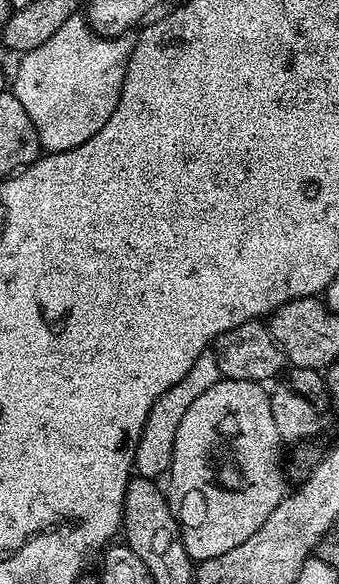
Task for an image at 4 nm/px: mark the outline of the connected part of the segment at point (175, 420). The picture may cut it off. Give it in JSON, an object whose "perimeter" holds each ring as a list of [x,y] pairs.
{"perimeter":[[[208,349],[201,357],[197,357],[197,361],[193,361],[193,369],[189,369],[189,373],[185,373],[185,377],[181,377],[181,381],[177,381],[177,385],[173,385],[173,389],[166,391],[153,405],[153,409],[149,409],[149,417],[145,417],[145,429],[141,429],[135,450],[134,470],[139,477],[155,481],[159,479],[158,475],[166,476],[170,472],[173,441],[177,441],[177,428],[181,426],[181,420],[189,410],[189,405],[193,405],[193,401],[197,401],[205,389],[213,389],[220,378],[217,357],[214,350]]]}

